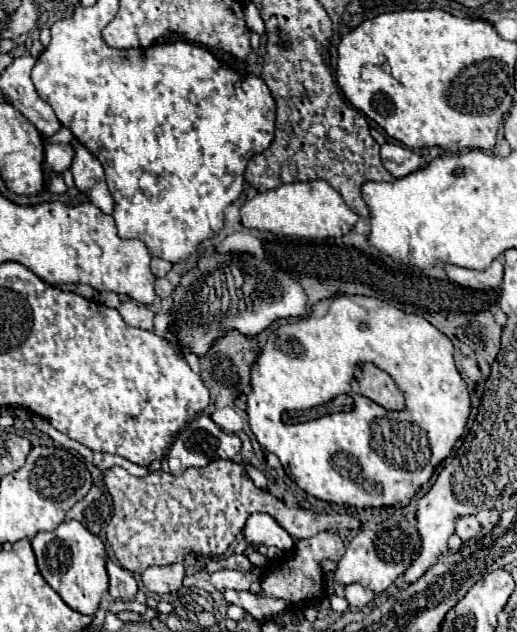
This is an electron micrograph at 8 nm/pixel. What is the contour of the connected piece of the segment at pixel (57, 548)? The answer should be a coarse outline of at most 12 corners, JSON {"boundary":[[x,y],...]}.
{"boundary":[[80,522],[32,540],[60,598],[94,614],[108,590],[106,546]]}

